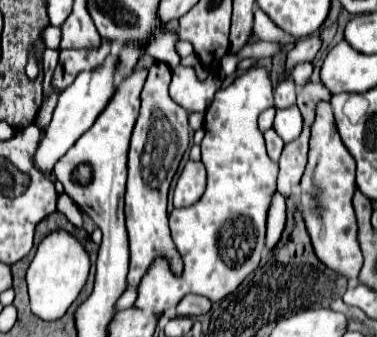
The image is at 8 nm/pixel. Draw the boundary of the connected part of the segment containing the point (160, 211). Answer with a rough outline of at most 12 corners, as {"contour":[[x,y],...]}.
{"contour":[[150,66],[128,150],[128,286],[172,246],[166,196],[188,112]]}

